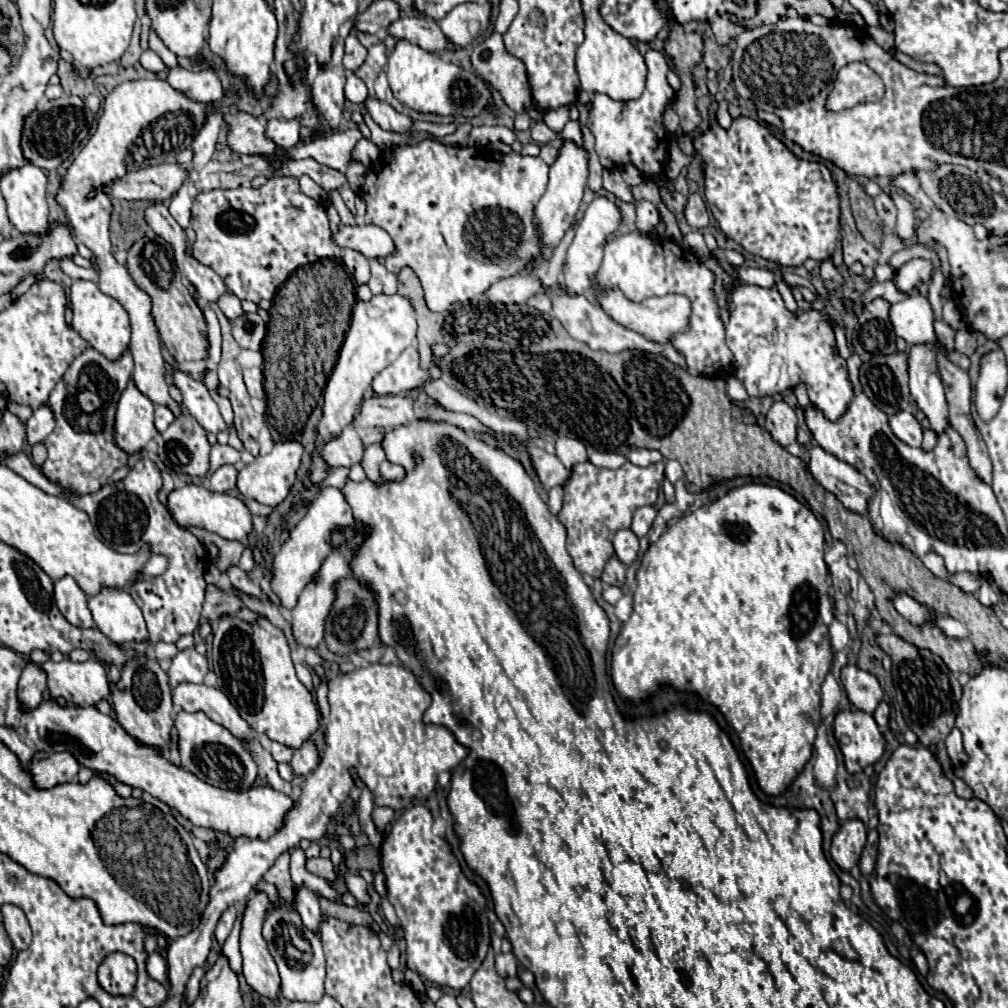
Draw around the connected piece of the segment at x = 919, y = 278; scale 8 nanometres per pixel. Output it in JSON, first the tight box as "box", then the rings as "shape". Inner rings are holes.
{"box":[894,258,932,294],"shape":[[[914,258],[898,268],[898,272],[894,276],[894,284],[900,292],[910,294],[916,288],[916,284],[924,284],[930,278],[932,278],[932,264],[928,260]]]}

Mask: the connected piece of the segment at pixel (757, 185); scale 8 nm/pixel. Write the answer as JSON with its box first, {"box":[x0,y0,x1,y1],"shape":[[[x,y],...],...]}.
{"box":[694,116,840,266],"shape":[[[746,116],[736,118],[730,130],[724,130],[718,124],[710,126],[708,132],[694,140],[694,148],[706,164],[706,202],[728,238],[738,242],[746,252],[782,266],[800,266],[808,258],[822,262],[832,256],[840,232],[840,204],[830,170],[824,164],[796,158],[766,126]]]}

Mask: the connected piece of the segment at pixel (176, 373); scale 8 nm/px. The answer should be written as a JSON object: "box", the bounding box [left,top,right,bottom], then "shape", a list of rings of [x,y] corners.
{"box":[170,368,226,432],"shape":[[[174,368],[170,374],[172,384],[182,392],[184,396],[184,408],[198,420],[198,424],[206,430],[206,432],[222,432],[226,430],[226,424],[220,416],[218,404],[210,398],[206,386],[200,380],[194,380],[192,376],[184,374],[182,370]]]}

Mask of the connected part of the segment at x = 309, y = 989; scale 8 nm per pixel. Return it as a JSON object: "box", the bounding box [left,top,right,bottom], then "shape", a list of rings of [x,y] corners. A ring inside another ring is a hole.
{"box":[262,904,324,1002],"shape":[[[276,904],[264,918],[262,924],[262,936],[270,948],[270,954],[274,956],[274,962],[278,966],[280,978],[282,978],[282,996],[286,1000],[302,1000],[302,1002],[318,1002],[324,996],[324,952],[320,944],[320,936],[316,932],[310,932],[304,924],[298,912],[290,906]],[[298,938],[298,946],[292,942]]]}

